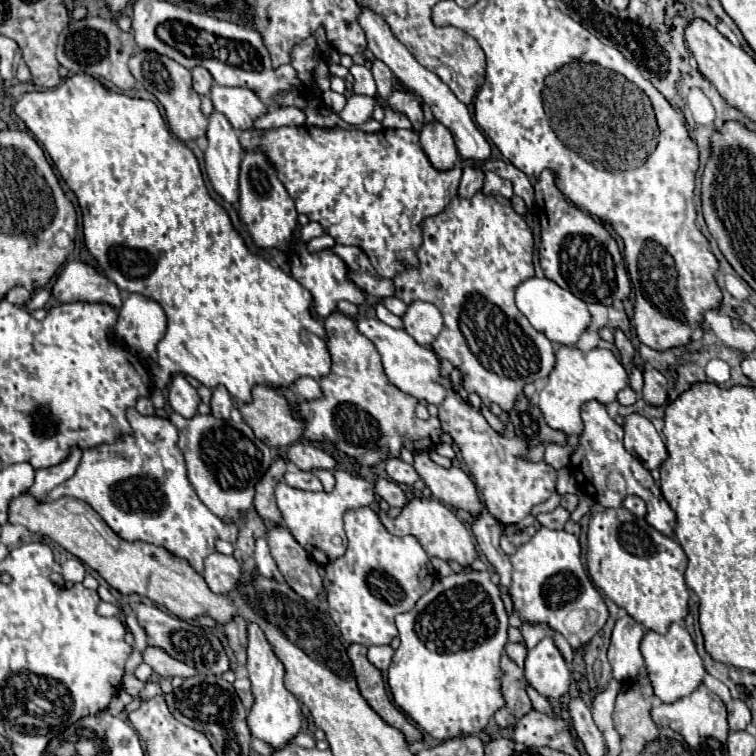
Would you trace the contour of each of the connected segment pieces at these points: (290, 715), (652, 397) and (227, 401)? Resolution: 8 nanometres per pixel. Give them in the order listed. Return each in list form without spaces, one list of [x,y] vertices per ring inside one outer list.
[[[250,623],[248,625],[248,679],[252,683],[252,693],[254,693],[254,705],[248,713],[248,727],[250,733],[274,747],[284,747],[298,731],[302,723],[302,711],[298,699],[284,687],[284,665],[276,657],[274,647],[266,639],[264,631],[260,625]]]
[[[644,369],[642,399],[650,405],[664,405],[668,401],[668,381],[656,369]]]
[[[218,385],[212,389],[212,415],[220,417],[220,419],[228,419],[230,417],[230,409],[232,409],[232,397],[228,393],[228,389],[224,385]]]

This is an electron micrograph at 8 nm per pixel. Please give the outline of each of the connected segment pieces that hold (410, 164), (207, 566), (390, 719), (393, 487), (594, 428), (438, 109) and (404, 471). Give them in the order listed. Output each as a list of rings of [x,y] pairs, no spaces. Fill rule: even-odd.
[[[284,127],[270,131],[242,131],[240,143],[246,151],[264,151],[270,163],[276,167],[280,181],[296,203],[298,213],[306,213],[310,221],[318,221],[324,231],[334,237],[340,245],[360,247],[376,273],[380,277],[392,279],[404,263],[416,265],[416,247],[420,245],[420,227],[418,223],[424,217],[436,215],[448,205],[452,197],[458,195],[458,183],[462,177],[460,167],[448,171],[438,171],[426,157],[418,133],[412,129],[382,129],[378,133],[364,133],[360,129],[320,129],[320,127]],[[370,173],[380,173],[384,177],[384,189],[378,195],[372,195],[364,189],[364,179]]]
[[[212,553],[204,559],[204,579],[214,593],[226,595],[240,579],[240,565],[234,557]]]
[[[352,643],[348,647],[348,657],[352,661],[352,669],[360,687],[362,697],[370,703],[370,707],[392,727],[400,729],[408,743],[412,741],[420,741],[422,733],[418,731],[418,727],[400,711],[396,709],[396,705],[388,699],[386,695],[386,687],[384,687],[384,677],[380,673],[380,669],[376,669],[368,657],[366,657],[366,647],[360,643]]]
[[[376,479],[374,481],[374,491],[384,499],[388,501],[390,507],[404,507],[408,501],[404,497],[404,491],[400,485],[396,485],[394,481],[390,479]]]
[[[588,401],[582,405],[580,413],[582,413],[584,429],[580,433],[578,447],[574,449],[570,457],[578,489],[590,495],[594,501],[598,501],[604,507],[620,507],[626,495],[638,495],[640,499],[646,501],[646,507],[648,507],[646,521],[660,533],[674,537],[676,513],[672,513],[670,505],[664,501],[660,487],[652,479],[650,471],[642,465],[642,461],[624,449],[622,427],[616,425],[616,421],[606,413],[606,405],[598,401]]]
[[[362,9],[362,13],[360,13],[360,25],[362,25],[362,29],[366,31],[368,49],[374,53],[374,57],[380,59],[380,61],[384,61],[384,63],[392,69],[392,73],[394,73],[410,91],[414,91],[418,97],[424,99],[424,103],[430,105],[434,117],[436,117],[442,125],[446,125],[446,127],[450,129],[450,133],[454,135],[454,141],[456,141],[456,147],[458,147],[460,157],[462,157],[462,159],[472,159],[472,157],[474,157],[474,159],[478,159],[478,161],[488,159],[488,157],[490,157],[490,145],[488,145],[486,137],[478,131],[478,127],[474,125],[474,121],[472,121],[472,117],[470,117],[470,113],[468,113],[468,107],[466,107],[464,103],[460,103],[460,101],[456,99],[456,95],[454,95],[432,71],[424,69],[424,67],[408,53],[408,49],[404,49],[404,45],[400,45],[400,41],[396,41],[396,39],[392,37],[392,31],[388,29],[388,25],[384,25],[382,17],[378,17],[376,13],[372,13],[370,9]]]
[[[388,457],[388,459],[384,461],[384,465],[386,465],[386,473],[388,473],[388,477],[394,479],[396,483],[414,485],[414,483],[420,479],[418,473],[412,469],[412,465],[404,463],[404,461],[398,459],[398,457]]]

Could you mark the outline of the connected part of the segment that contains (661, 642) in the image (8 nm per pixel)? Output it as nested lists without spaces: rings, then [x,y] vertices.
[[[672,623],[666,635],[646,631],[640,649],[642,649],[644,661],[648,667],[648,675],[650,675],[652,687],[654,687],[654,695],[662,703],[674,703],[676,699],[690,695],[694,689],[698,689],[702,685],[702,679],[706,675],[704,663],[702,663],[700,655],[696,653],[696,647],[694,647],[690,633],[680,623]]]

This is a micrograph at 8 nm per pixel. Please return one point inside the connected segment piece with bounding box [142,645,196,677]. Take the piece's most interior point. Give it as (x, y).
(166, 666)

